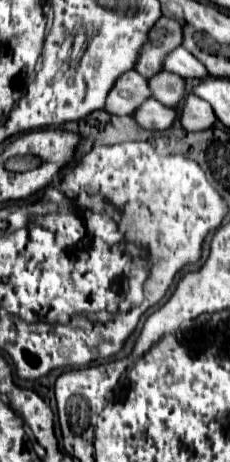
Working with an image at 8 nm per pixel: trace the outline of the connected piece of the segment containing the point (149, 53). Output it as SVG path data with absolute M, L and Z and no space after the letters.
M161 16L151 26L151 30L147 34L147 42L143 44L133 68L141 76L149 78L157 70L163 70L161 62L163 62L165 54L171 52L177 46L181 46L181 26L175 24L175 20L169 20L169 18Z

